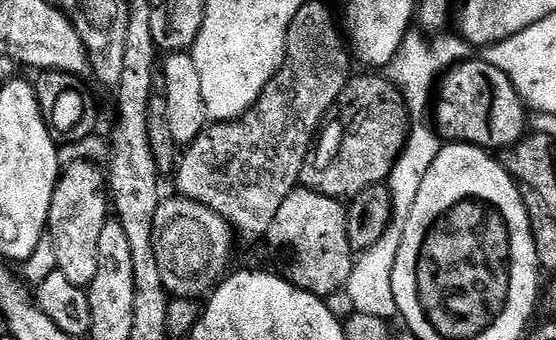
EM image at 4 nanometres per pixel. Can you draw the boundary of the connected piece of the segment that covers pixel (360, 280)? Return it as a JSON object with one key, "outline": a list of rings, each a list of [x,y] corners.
{"outline":[[[410,30],[402,41],[402,47],[387,66],[387,78],[401,90],[401,96],[405,98],[405,107],[409,110],[409,140],[406,141],[405,148],[397,158],[387,180],[389,192],[393,197],[394,223],[389,226],[387,233],[383,233],[383,237],[379,237],[379,241],[375,241],[375,245],[371,245],[371,249],[360,252],[359,258],[353,264],[347,296],[349,295],[350,301],[353,302],[352,310],[356,313],[371,313],[371,317],[379,317],[386,321],[393,321],[393,318],[396,320],[399,315],[393,288],[393,274],[399,249],[403,245],[404,223],[409,220],[409,214],[415,205],[415,197],[419,197],[419,189],[423,189],[423,177],[427,177],[431,165],[435,165],[435,157],[439,157],[443,146],[442,136],[431,114],[431,108],[435,103],[435,88],[449,68],[456,63],[465,62],[471,55],[471,45],[466,39],[462,39],[460,34],[453,33],[447,36],[429,38],[420,30]]]}

